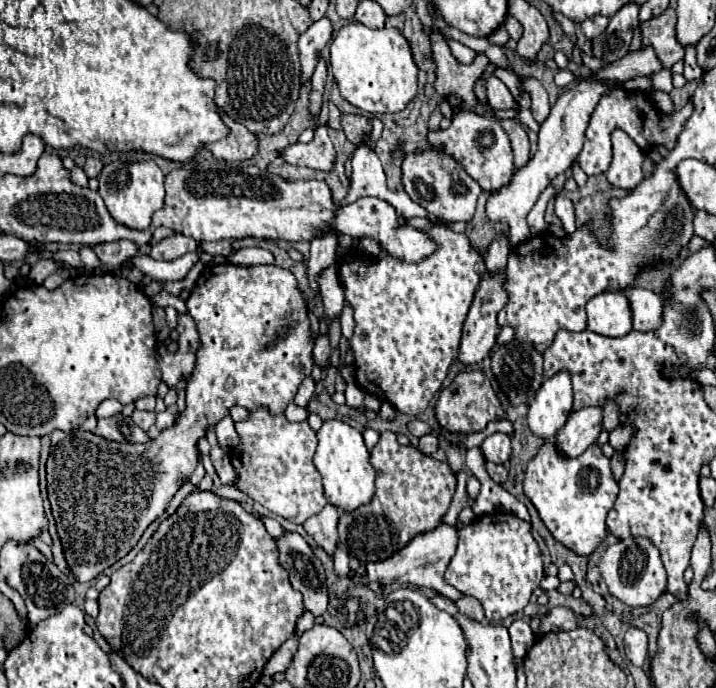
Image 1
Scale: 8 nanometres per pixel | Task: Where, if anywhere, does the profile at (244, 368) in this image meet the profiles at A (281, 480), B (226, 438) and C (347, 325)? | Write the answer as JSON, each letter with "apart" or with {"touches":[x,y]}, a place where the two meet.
{"A":{"touches":[267,409]},"B":{"touches":[219,420]},"C":"apart"}

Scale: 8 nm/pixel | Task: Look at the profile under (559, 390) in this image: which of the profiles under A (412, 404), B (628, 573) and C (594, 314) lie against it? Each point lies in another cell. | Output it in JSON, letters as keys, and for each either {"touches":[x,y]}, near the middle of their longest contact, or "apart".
{"A":"apart","B":"apart","C":"apart"}

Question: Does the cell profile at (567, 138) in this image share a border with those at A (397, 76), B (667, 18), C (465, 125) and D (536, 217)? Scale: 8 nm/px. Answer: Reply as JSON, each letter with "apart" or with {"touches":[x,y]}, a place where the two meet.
{"A":"apart","B":{"touches":[656,56]},"C":{"touches":[505,184]},"D":{"touches":[532,208]}}

